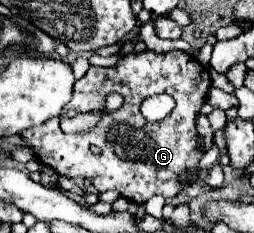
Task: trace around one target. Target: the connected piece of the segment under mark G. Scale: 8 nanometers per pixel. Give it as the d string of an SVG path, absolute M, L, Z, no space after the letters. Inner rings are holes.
M130 52L112 68L90 66L88 72L74 84L72 100L64 106L62 118L72 118L88 110L102 110L110 92L124 96L124 104L114 112L106 112L92 132L64 134L60 130L60 118L52 118L28 132L22 132L22 138L34 148L40 162L52 166L60 176L90 178L98 192L116 190L136 204L144 204L154 194L174 198L184 188L180 174L196 172L200 158L204 156L196 130L196 114L200 112L208 90L208 70L186 52ZM164 92L176 100L174 110L160 122L148 122L140 114L140 104L148 96Z

